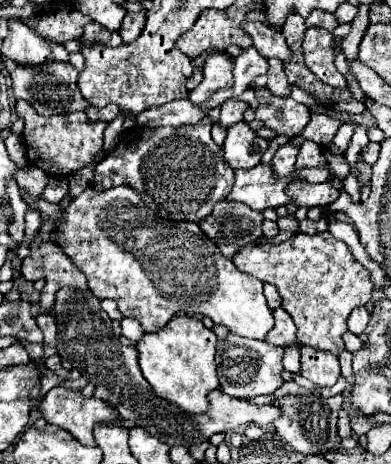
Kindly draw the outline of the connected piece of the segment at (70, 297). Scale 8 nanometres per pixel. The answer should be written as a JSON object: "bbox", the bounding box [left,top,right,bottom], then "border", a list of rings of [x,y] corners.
{"bbox":[54,287,280,447],"border":[[[64,287],[56,293],[56,303],[54,303],[54,315],[56,315],[56,327],[58,327],[58,355],[66,361],[72,363],[74,369],[78,369],[92,385],[94,385],[94,393],[92,397],[96,399],[102,399],[106,403],[110,403],[116,411],[118,411],[118,417],[134,427],[142,427],[146,429],[152,437],[164,441],[166,445],[184,445],[184,447],[190,447],[190,445],[198,445],[200,441],[208,441],[214,433],[226,433],[230,429],[236,429],[240,425],[248,425],[248,423],[256,423],[256,425],[270,425],[276,417],[280,417],[280,409],[274,407],[274,405],[252,405],[252,403],[246,403],[246,401],[240,401],[240,399],[234,399],[222,391],[212,391],[208,393],[208,411],[202,413],[202,415],[192,415],[192,413],[186,413],[182,411],[178,405],[170,405],[168,401],[156,397],[152,393],[152,387],[148,385],[148,381],[144,379],[144,375],[140,373],[140,367],[138,367],[138,353],[136,349],[130,345],[122,345],[118,341],[118,337],[114,335],[112,331],[112,321],[110,317],[102,311],[100,307],[100,299],[98,297],[92,297],[92,291],[86,289],[74,289],[74,287]]]}

